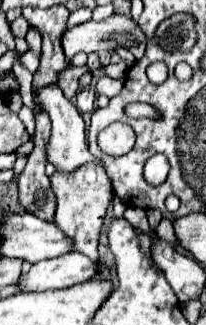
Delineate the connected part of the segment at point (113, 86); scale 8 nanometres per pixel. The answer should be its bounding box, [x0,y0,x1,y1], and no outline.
[95,76,123,98]

